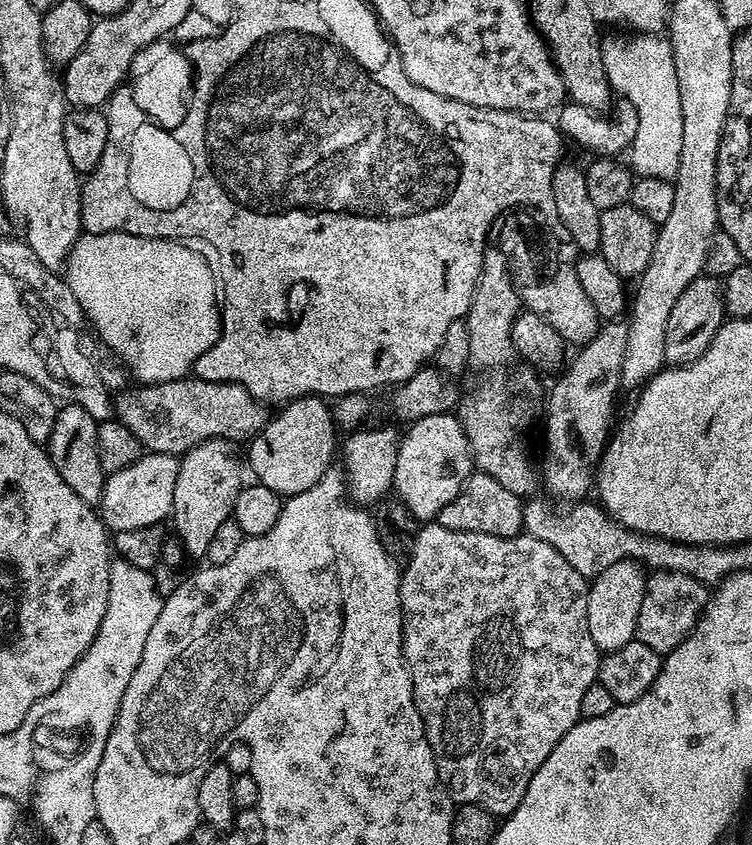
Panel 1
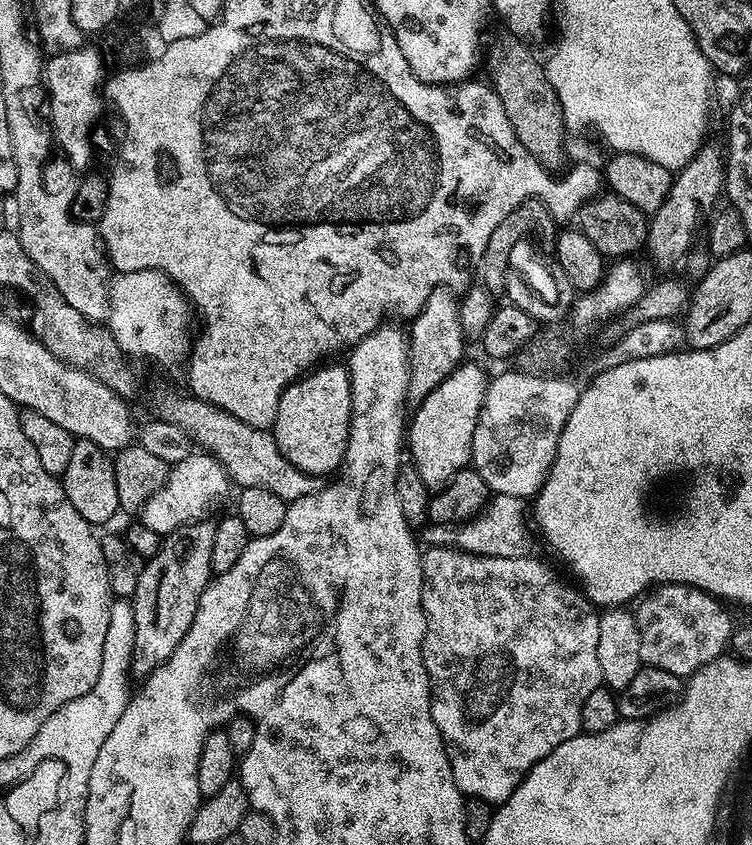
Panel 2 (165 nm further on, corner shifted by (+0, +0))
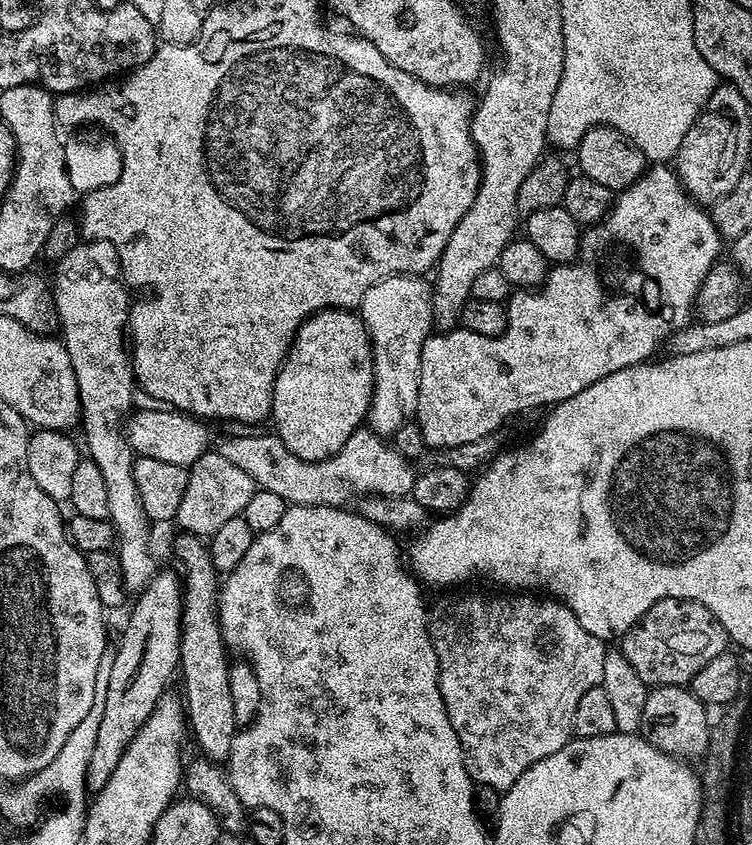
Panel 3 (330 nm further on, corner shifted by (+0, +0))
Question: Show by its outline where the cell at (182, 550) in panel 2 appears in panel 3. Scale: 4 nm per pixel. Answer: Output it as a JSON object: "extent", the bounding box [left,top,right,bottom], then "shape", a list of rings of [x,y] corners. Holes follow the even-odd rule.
{"extent":[86,571,184,794],"shape":[[[157,571],[148,587],[140,589],[135,597],[136,605],[128,616],[128,625],[120,636],[120,645],[111,653],[110,682],[106,686],[106,706],[102,706],[102,722],[98,722],[98,738],[90,753],[90,766],[86,770],[86,788],[95,794],[106,786],[114,766],[126,746],[142,730],[146,718],[158,706],[160,699],[169,691],[172,675],[180,666],[180,630],[184,613],[184,589],[179,575]]]}

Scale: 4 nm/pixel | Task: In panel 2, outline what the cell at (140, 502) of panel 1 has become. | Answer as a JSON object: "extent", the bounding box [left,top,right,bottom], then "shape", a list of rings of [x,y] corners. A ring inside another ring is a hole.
{"extent":[139,452,230,536],"shape":[[[193,452],[186,459],[169,467],[163,486],[143,505],[139,521],[150,531],[161,536],[168,535],[184,524],[201,519],[212,500],[224,495],[228,486],[230,487],[230,480],[215,457],[207,452]]]}

